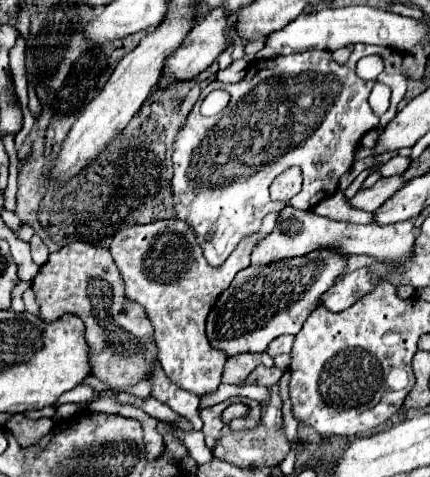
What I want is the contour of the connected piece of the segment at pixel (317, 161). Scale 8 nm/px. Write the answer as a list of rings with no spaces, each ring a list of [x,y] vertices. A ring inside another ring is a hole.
[[[354,46],[354,54],[350,54],[342,66],[334,62],[330,52],[304,52],[278,56],[274,60],[252,60],[240,82],[222,84],[214,80],[200,92],[198,102],[174,140],[172,198],[176,218],[194,228],[210,266],[222,266],[244,236],[260,230],[262,218],[268,212],[286,206],[286,202],[270,200],[268,194],[272,180],[286,168],[302,168],[304,184],[302,192],[292,198],[294,208],[310,210],[334,194],[340,176],[348,172],[354,162],[360,138],[372,128],[384,128],[394,118],[396,106],[408,86],[400,64],[402,52],[382,46]],[[372,54],[384,62],[384,70],[376,82],[392,90],[390,108],[382,116],[374,116],[368,104],[374,82],[356,76],[356,62]],[[216,88],[230,92],[232,98],[220,114],[206,118],[200,114],[200,104]],[[264,94],[270,108],[254,108],[262,106]],[[210,228],[216,228],[216,236],[206,240]]]

